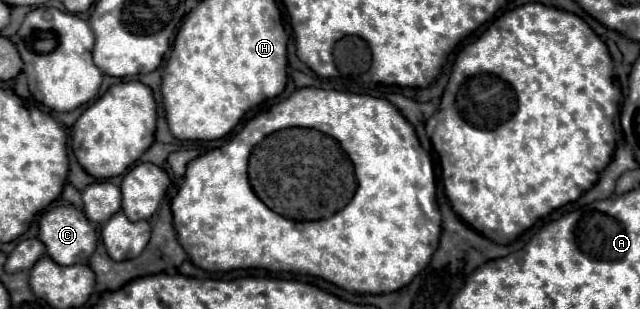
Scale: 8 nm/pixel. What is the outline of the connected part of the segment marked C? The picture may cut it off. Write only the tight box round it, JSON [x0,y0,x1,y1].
[38,206,96,266]

